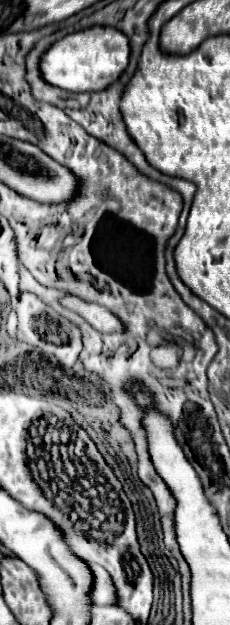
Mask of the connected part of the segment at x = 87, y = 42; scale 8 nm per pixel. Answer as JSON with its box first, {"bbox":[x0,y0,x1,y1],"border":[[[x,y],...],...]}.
{"bbox":[40,26,130,92],"border":[[[92,26],[74,34],[68,34],[66,38],[58,40],[40,62],[42,78],[68,92],[98,92],[108,88],[108,84],[114,84],[122,74],[124,68],[130,64],[130,44],[128,38],[112,28],[112,26]]]}

